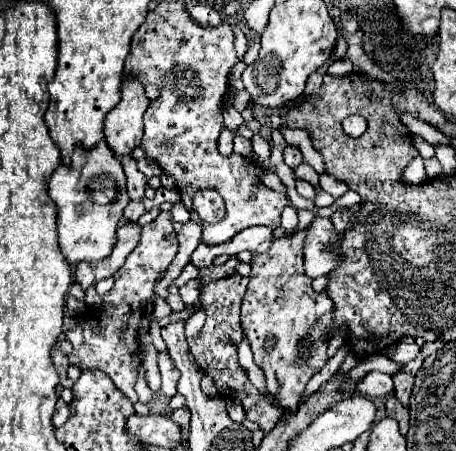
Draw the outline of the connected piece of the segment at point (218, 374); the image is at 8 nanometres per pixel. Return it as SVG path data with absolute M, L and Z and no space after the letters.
M233 274L233 276L221 278L221 280L209 282L201 290L201 306L207 312L207 320L205 320L205 326L201 328L201 332L189 340L189 352L195 358L195 362L199 364L199 368L203 368L203 372L207 376L211 376L211 380L217 386L217 394L225 400L237 400L243 406L247 420L259 424L263 434L269 434L271 428L283 418L283 410L277 410L275 406L267 404L265 398L261 398L257 388L249 382L245 370L237 362L237 346L243 338L239 310L241 310L241 302L243 302L247 284L249 284L249 278Z

